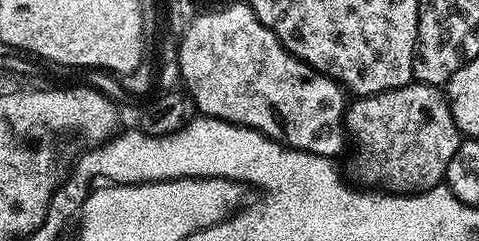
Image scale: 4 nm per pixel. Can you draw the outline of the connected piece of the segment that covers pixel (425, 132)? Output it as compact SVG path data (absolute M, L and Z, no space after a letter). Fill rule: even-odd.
M416 81L378 95L354 98L348 104L343 127L351 140L351 147L353 143L353 175L361 182L358 184L385 193L416 193L438 186L445 178L447 161L455 157L455 149L459 149L463 138L451 117L446 92Z

